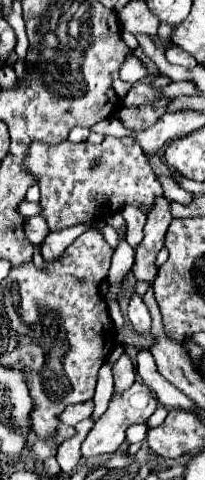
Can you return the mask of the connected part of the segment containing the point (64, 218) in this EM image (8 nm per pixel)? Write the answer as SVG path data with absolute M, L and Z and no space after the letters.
M105 136L101 144L91 142L61 142L47 144L33 140L25 154L25 170L37 178L41 188L43 218L51 230L63 230L85 220L99 220L115 214L121 206L133 204L151 206L155 198L163 196L141 146L133 138Z

